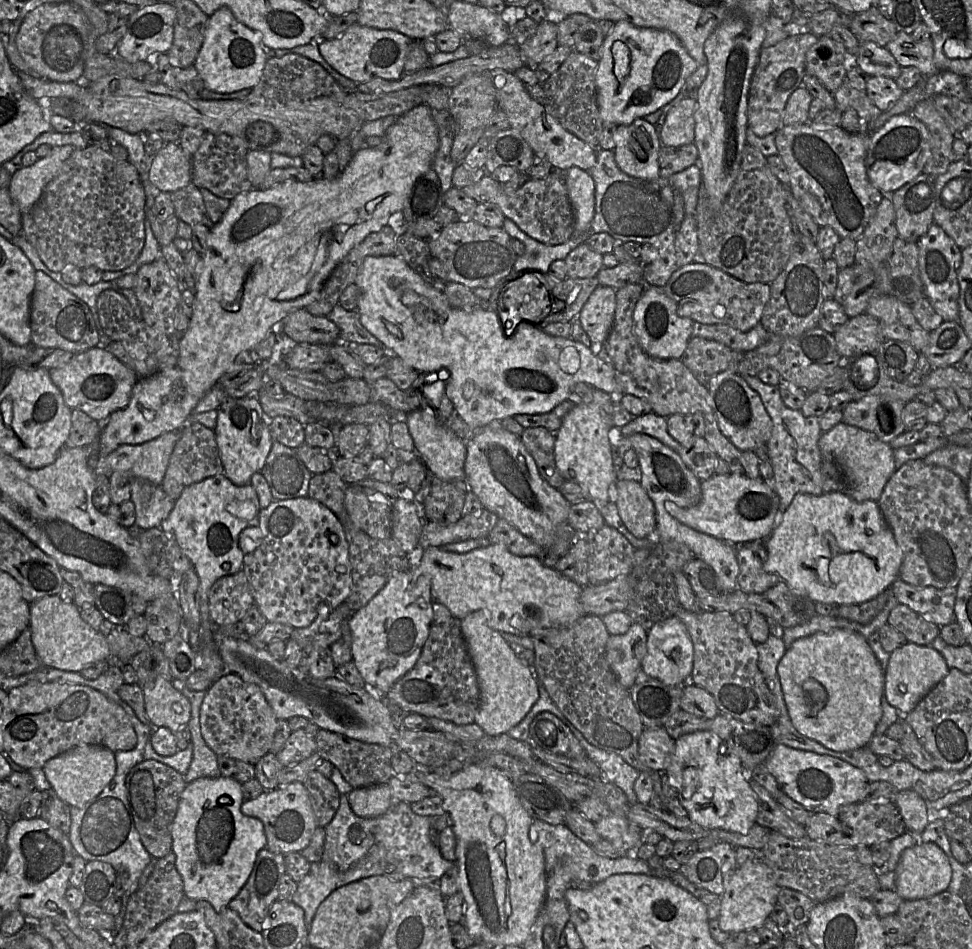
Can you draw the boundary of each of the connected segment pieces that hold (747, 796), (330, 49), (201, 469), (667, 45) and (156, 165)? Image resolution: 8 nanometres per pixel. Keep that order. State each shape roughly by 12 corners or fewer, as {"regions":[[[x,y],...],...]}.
{"regions":[[[711,731],[675,740],[665,770],[688,817],[746,834],[758,802]],[[355,22],[318,49],[360,84],[397,80],[411,38]],[[189,421],[161,485],[176,501],[224,467],[215,430]],[[615,22],[595,75],[603,122],[662,109],[697,67],[672,33]],[[178,142],[151,158],[149,180],[173,193],[191,183],[192,157]]]}

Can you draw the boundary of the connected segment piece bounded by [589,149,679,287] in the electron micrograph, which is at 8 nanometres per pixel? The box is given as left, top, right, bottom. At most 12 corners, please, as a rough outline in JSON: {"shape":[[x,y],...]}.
{"shape":[[598,149],[591,232],[654,246],[643,284],[679,269],[668,177],[629,176]]}

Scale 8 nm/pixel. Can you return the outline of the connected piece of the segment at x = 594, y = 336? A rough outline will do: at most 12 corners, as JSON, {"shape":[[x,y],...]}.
{"shape":[[597,286],[577,319],[593,344],[612,328],[616,290]]}

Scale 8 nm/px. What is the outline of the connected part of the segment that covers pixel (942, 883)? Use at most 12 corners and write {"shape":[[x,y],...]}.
{"shape":[[935,843],[901,854],[895,892],[904,900],[947,891],[952,869]]}

